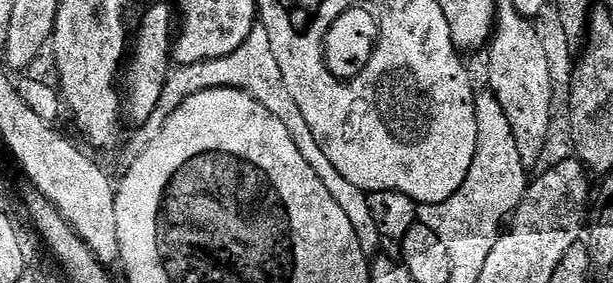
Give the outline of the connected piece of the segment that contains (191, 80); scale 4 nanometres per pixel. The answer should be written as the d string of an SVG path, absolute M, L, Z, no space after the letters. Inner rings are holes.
M257 25L252 28L250 37L245 43L238 49L234 49L234 53L221 59L202 61L189 67L177 66L175 69L169 70L168 80L162 89L162 101L158 101L158 109L154 109L150 121L146 121L137 130L140 132L129 141L128 148L124 151L125 160L136 159L146 150L150 141L154 141L154 137L158 137L158 133L162 133L166 121L174 113L174 109L178 109L178 105L182 105L182 101L186 101L194 93L223 87L233 87L250 93L259 103L266 105L266 109L270 109L270 113L287 121L293 132L307 132L308 126L298 109L296 99L290 95L290 89L286 89L286 81L282 81L282 69L278 69L278 61L274 61L274 49L270 45L270 37L267 36L267 31L263 26Z

